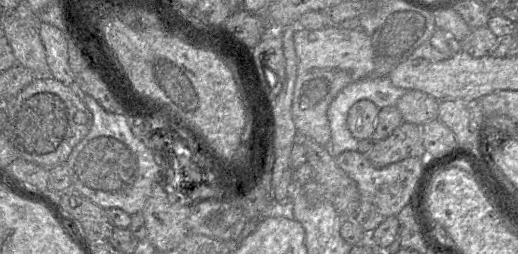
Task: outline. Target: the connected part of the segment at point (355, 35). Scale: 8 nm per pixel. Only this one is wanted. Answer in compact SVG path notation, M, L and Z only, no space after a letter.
M339 25L323 29L309 30L297 27L294 33L294 46L297 55L297 78L292 101L292 117L298 132L310 136L318 144L330 147L331 131L327 110L336 95L347 85L367 78L374 68L374 52L369 36L362 29L347 30Z

